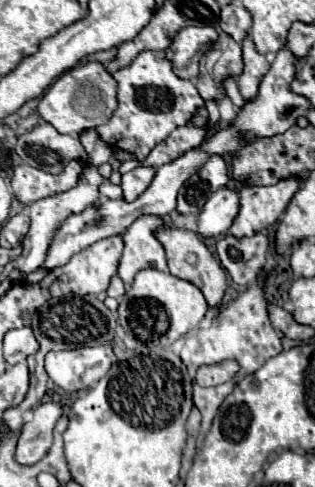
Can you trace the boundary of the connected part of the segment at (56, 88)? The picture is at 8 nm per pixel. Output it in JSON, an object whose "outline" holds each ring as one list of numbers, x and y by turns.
{"outline":[[86,62,64,72,44,94,38,104,38,114,42,120,52,124,60,134,80,134,88,128,98,128,106,124,116,106,116,80,106,72,100,62]]}

